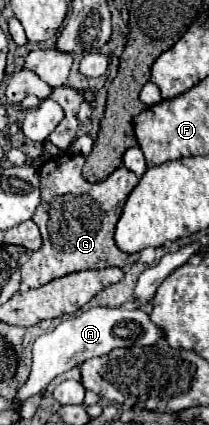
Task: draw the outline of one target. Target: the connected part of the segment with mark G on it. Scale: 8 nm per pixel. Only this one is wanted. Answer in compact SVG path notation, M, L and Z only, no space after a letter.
M65 153L47 159L39 167L41 203L33 221L41 229L43 245L21 265L21 281L31 289L83 269L123 269L129 263L129 255L115 245L113 235L123 205L139 181L133 171L119 167L105 181L89 183L81 177L81 167L85 162L85 157L79 153Z

